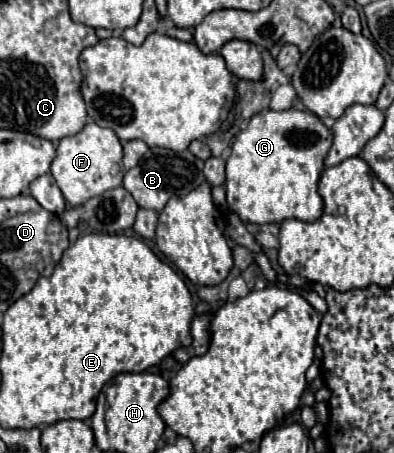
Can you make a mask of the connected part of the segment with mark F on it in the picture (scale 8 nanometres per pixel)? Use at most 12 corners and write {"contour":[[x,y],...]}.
{"contour":[[87,122],[59,140],[51,174],[83,206],[125,174],[117,134]]}

